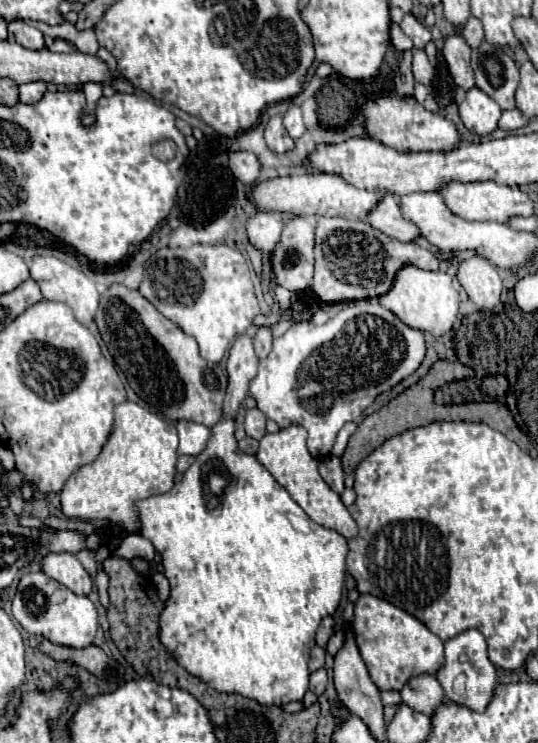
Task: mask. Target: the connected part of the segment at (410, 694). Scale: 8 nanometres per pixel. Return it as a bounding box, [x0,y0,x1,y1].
[400,675,444,715]

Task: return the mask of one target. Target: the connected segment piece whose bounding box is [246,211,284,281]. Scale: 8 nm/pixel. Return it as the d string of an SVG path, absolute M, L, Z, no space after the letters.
M256 211L246 219L246 231L248 239L262 249L264 253L264 265L266 265L266 275L268 281L272 281L272 269L266 263L266 255L276 247L276 241L280 241L280 231L282 231L282 217L272 211Z

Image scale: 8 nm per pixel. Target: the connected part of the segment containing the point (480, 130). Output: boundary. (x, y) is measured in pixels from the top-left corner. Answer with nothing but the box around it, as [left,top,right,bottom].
[458,87,502,135]

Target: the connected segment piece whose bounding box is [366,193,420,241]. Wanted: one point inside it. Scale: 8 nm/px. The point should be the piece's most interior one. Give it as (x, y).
(385, 216)

